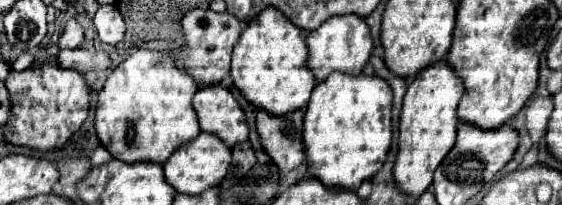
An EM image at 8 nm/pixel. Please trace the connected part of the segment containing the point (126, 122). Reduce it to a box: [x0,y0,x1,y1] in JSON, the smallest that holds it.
[95,49,201,163]

